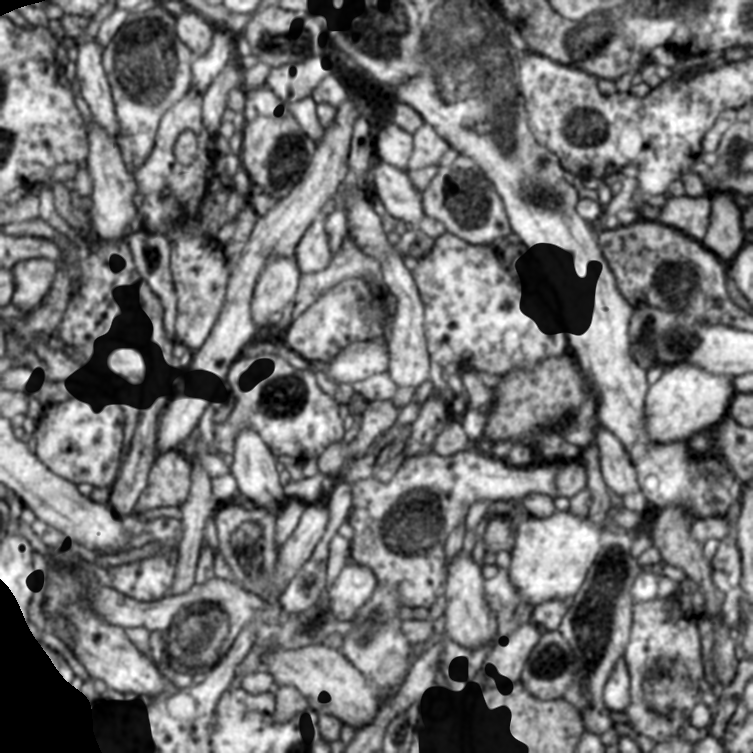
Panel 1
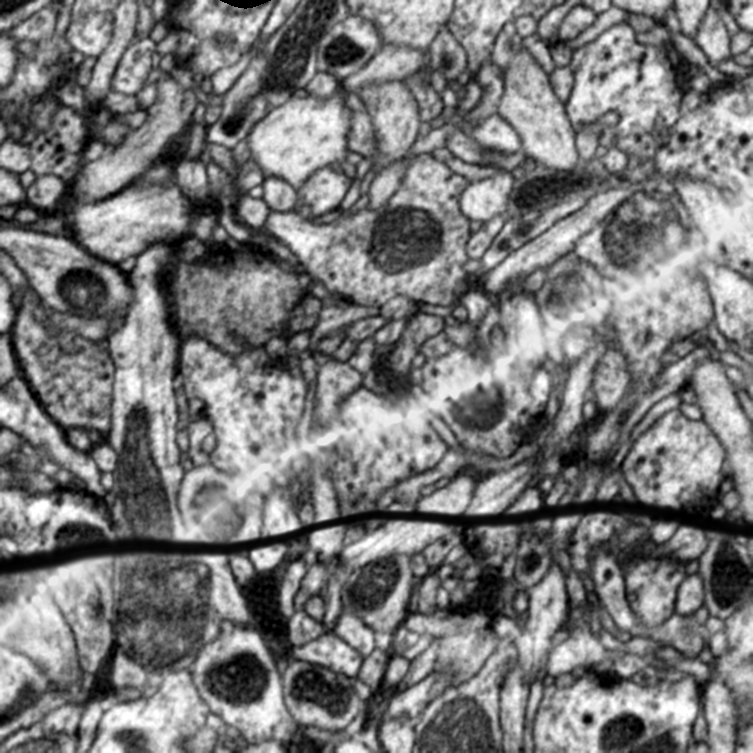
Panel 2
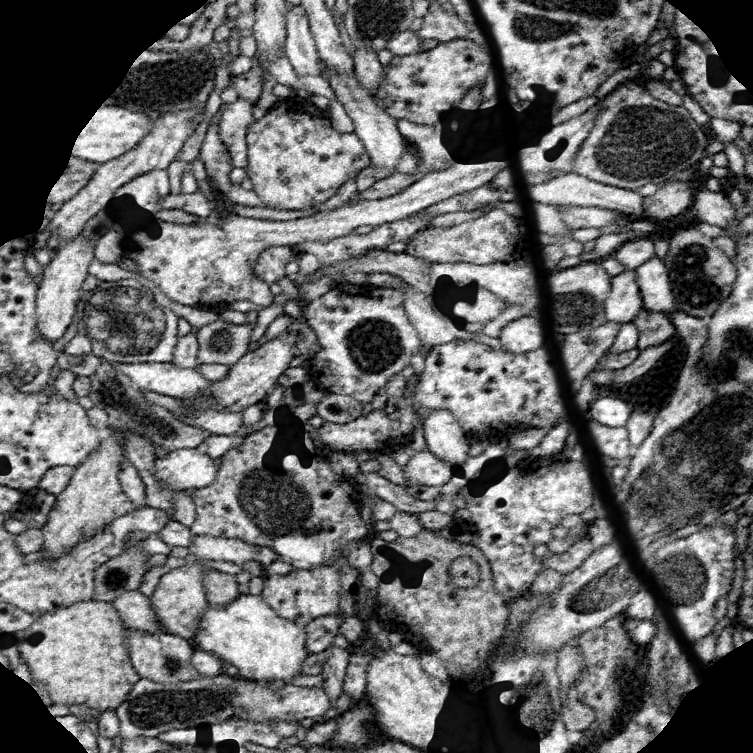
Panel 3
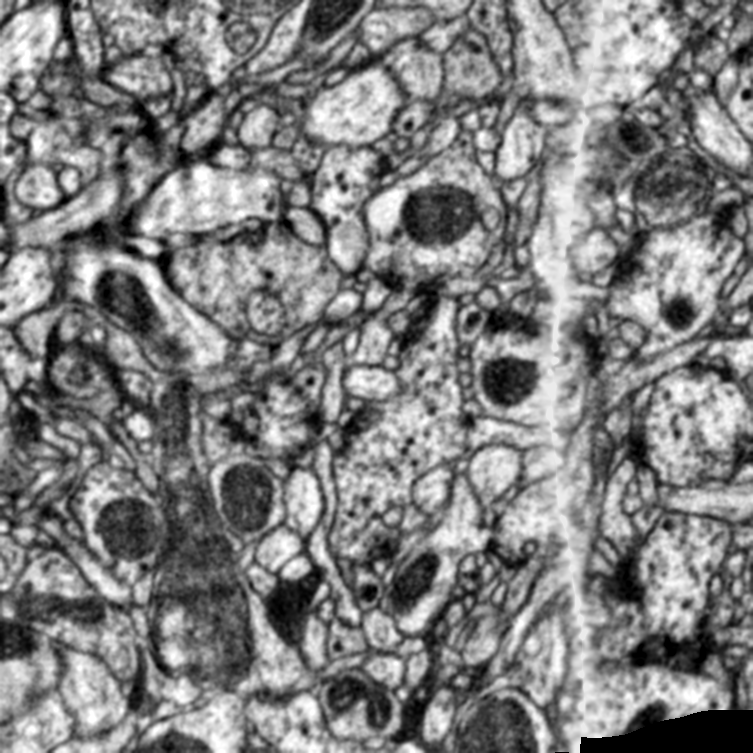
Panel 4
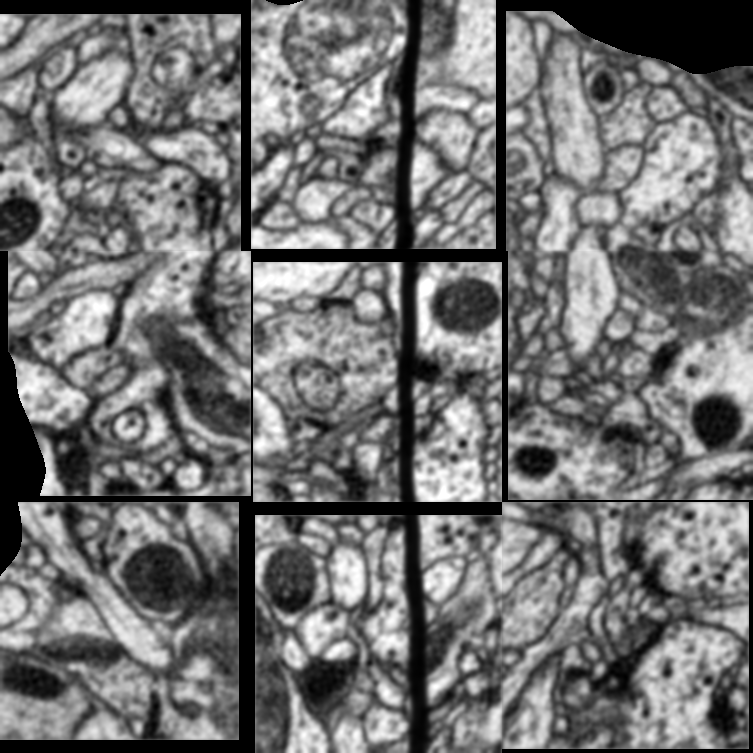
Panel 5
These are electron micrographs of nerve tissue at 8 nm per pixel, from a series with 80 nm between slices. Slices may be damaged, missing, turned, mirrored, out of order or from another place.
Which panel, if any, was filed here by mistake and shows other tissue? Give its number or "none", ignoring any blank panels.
none

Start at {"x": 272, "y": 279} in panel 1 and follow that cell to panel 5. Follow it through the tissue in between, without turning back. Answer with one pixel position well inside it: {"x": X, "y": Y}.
{"x": 506, "y": 542}

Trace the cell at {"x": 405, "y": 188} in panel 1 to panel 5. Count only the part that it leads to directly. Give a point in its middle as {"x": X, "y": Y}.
{"x": 349, "y": 574}

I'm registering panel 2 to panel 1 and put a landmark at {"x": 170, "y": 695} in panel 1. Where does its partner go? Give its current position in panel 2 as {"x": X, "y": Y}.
{"x": 695, "y": 190}

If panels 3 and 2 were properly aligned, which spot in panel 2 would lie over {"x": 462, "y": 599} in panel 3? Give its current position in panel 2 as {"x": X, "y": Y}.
{"x": 216, "y": 315}

